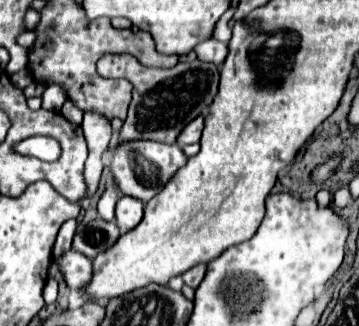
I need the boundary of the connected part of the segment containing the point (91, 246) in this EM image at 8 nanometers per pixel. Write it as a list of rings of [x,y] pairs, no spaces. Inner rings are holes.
[[[96,218],[86,226],[82,224],[78,226],[72,248],[94,260],[94,256],[108,250],[118,238],[120,238],[120,228],[116,226],[116,222],[106,222],[102,218]]]

